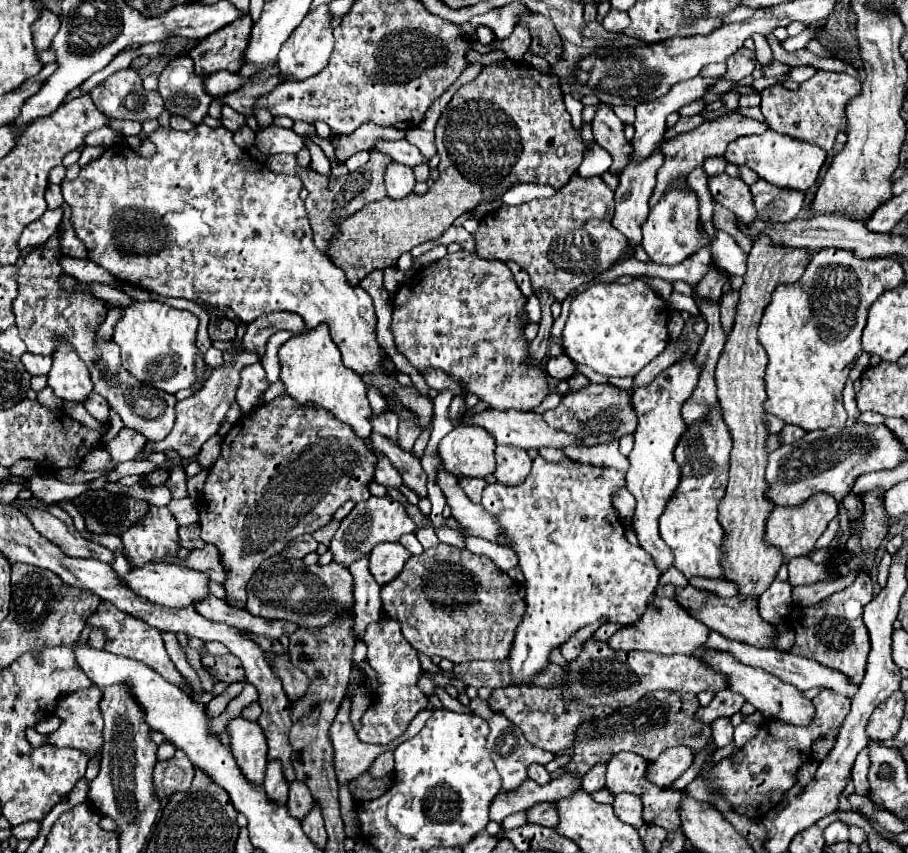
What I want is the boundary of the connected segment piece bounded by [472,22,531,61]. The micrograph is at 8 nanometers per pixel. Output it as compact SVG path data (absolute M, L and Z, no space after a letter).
M520 22L516 25L512 34L502 42L495 40L492 44L482 45L476 41L472 43L473 49L477 52L485 54L491 50L503 50L509 59L515 61L523 60L523 56L528 50L531 42L531 37L526 23Z

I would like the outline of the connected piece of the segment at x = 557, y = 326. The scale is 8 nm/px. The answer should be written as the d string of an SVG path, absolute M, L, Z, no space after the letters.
M569 296L563 301L562 308L561 308L561 314L558 319L554 321L554 324L552 326L550 335L555 338L561 338L562 336L562 331L564 329L565 323L567 321L569 311L570 311L570 306L571 306L571 301L573 301L575 297Z

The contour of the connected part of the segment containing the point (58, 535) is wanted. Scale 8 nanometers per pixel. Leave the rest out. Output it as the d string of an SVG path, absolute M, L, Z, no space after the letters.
M47 505L43 509L23 507L23 513L29 517L35 531L39 531L43 537L47 537L59 549L63 549L65 555L91 557L91 559L97 559L109 565L115 561L115 553L95 541L87 541L75 529L73 519L59 505Z

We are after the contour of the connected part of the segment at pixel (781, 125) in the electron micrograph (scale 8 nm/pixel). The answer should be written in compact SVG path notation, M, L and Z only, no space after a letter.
M817 73L797 91L785 89L781 85L775 85L771 89L765 89L761 93L761 111L767 119L767 125L773 131L785 133L789 137L795 137L799 141L807 141L813 145L821 145L823 151L831 153L835 135L845 129L845 105L849 99L857 97L861 91L859 79L845 75L845 73Z

